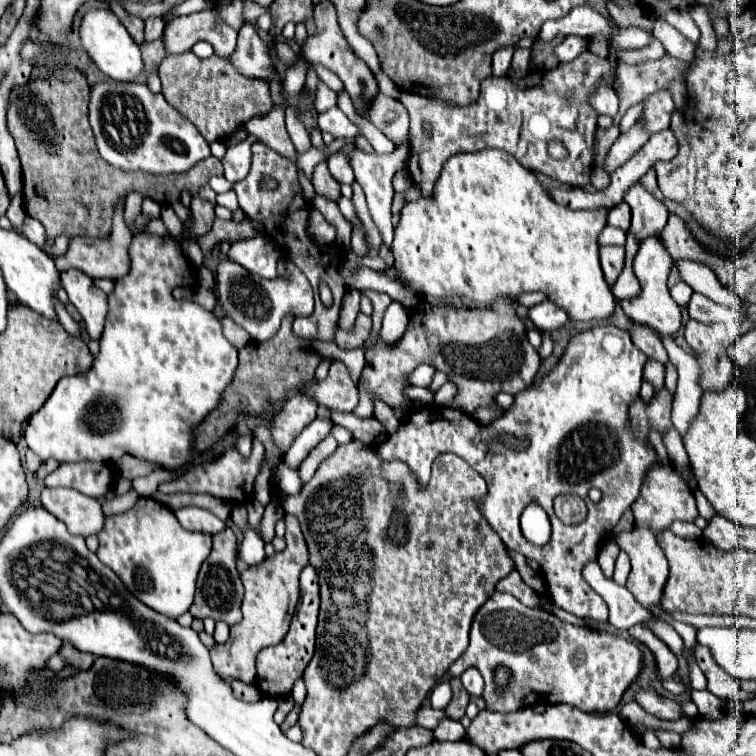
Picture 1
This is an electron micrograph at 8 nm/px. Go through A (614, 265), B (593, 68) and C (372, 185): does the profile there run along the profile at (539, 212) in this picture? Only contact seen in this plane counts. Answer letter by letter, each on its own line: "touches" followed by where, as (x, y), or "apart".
A: touches (601, 267)
B: touches (474, 152)
C: touches (393, 237)

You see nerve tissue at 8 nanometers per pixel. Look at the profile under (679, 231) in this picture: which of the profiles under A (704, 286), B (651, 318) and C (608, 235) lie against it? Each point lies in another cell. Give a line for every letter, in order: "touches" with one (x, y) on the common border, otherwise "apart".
A: touches (696, 261)
B: touches (665, 248)
C: apart

